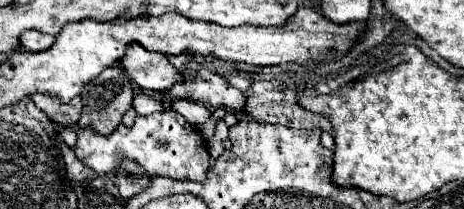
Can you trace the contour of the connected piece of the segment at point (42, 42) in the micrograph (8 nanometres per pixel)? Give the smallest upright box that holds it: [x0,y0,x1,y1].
[18,31,54,51]

